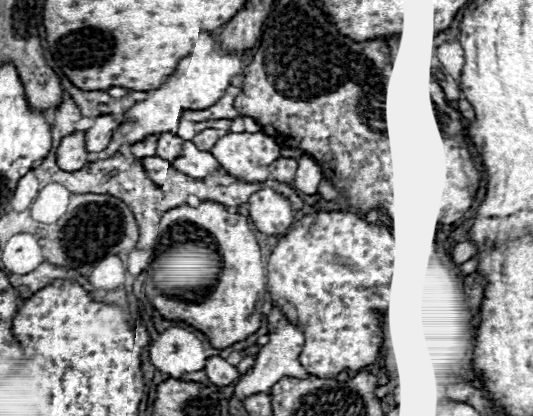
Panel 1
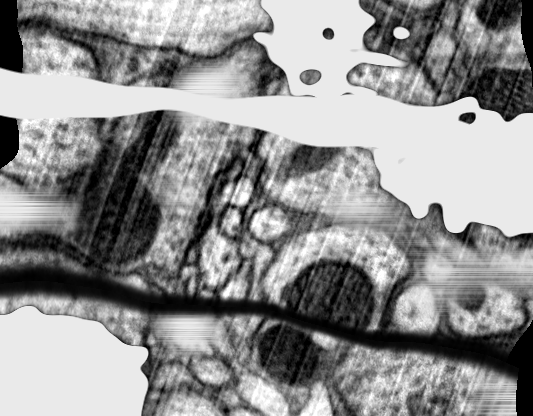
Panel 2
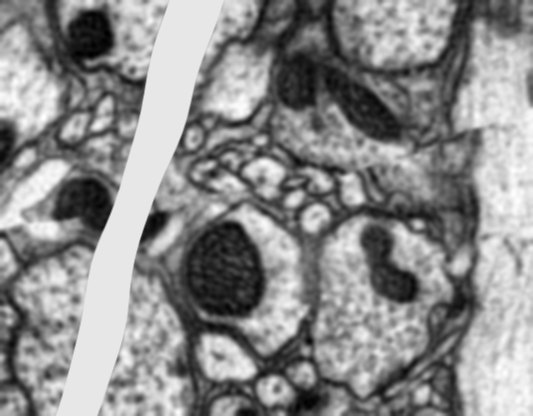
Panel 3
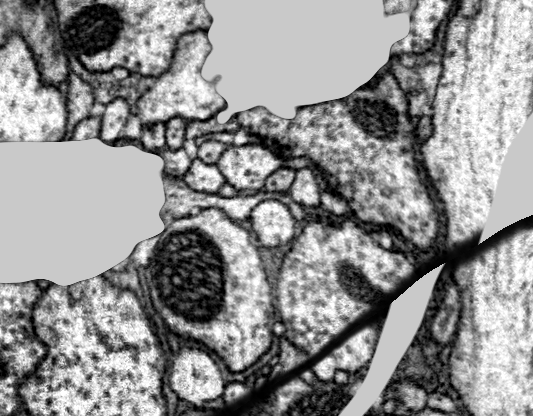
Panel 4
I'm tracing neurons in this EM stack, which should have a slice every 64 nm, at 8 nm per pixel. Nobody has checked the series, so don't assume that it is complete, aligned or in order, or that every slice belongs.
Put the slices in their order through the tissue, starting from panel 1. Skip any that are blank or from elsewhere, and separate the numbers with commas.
1, 4, 2, 3

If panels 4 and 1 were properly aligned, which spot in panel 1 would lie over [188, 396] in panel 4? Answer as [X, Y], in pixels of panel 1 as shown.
[165, 365]

